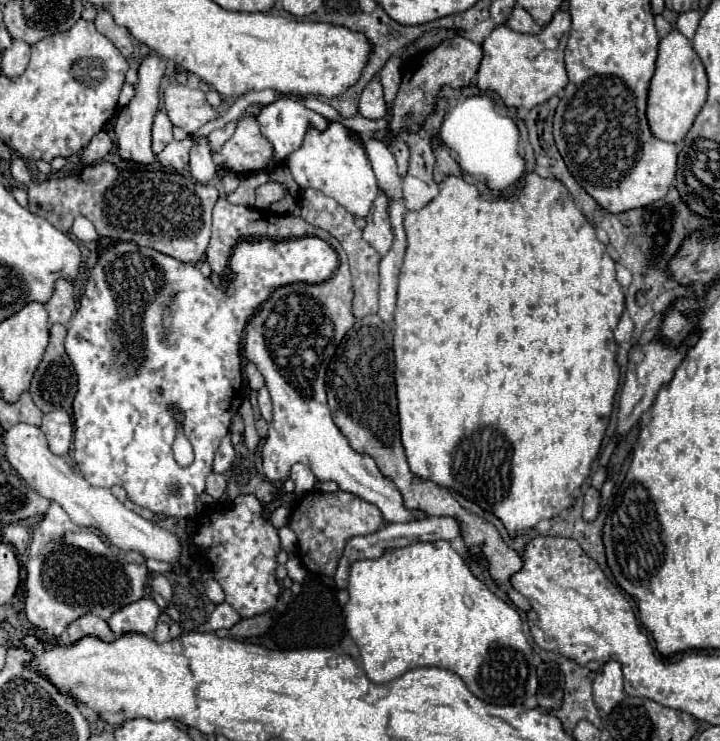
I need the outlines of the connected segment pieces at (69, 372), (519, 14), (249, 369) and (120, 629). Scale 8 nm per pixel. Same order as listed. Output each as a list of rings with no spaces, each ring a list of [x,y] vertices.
[[[64,325],[50,327],[50,345],[30,385],[30,397],[42,413],[54,409],[64,411],[72,409],[76,379],[74,367],[64,351],[64,337],[66,337]]]
[[[514,7],[512,17],[506,21],[506,25],[516,31],[516,33],[528,33],[528,35],[536,35],[542,31],[542,27],[530,17],[530,13],[522,7]]]
[[[246,363],[246,377],[248,377],[248,385],[250,389],[262,389],[264,387],[264,377],[260,375],[260,371],[256,369],[254,363]]]
[[[144,597],[136,603],[122,607],[118,613],[114,613],[110,617],[108,625],[110,625],[110,629],[114,631],[116,637],[122,637],[126,633],[150,635],[156,627],[158,617],[160,617],[158,605],[150,597]]]

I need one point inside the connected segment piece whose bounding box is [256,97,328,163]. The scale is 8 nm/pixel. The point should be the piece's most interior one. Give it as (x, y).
(285, 122)

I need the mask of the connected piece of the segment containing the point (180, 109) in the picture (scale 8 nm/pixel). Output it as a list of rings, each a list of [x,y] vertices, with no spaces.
[[[174,83],[164,91],[164,107],[170,121],[186,133],[194,133],[204,123],[220,117],[218,111],[204,99],[204,91],[180,83]]]

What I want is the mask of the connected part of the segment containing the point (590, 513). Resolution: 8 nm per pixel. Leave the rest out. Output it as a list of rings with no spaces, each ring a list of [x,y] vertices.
[[[592,487],[584,495],[584,519],[592,521],[594,515],[598,515],[598,509],[600,509],[600,491]]]

